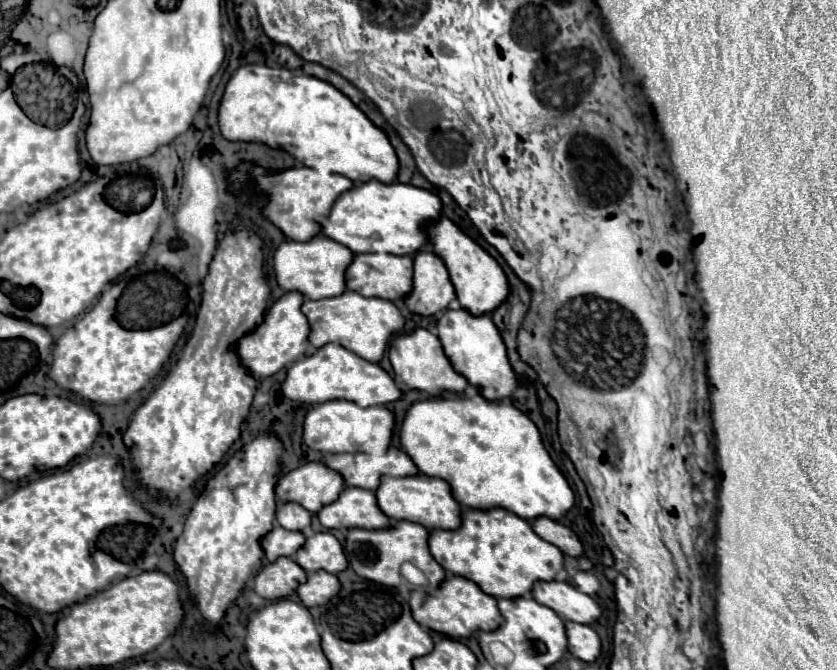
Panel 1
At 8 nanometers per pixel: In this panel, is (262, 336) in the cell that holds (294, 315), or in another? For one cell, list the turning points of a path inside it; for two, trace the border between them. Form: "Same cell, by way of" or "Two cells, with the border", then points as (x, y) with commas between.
Same cell, by way of (280, 305)

